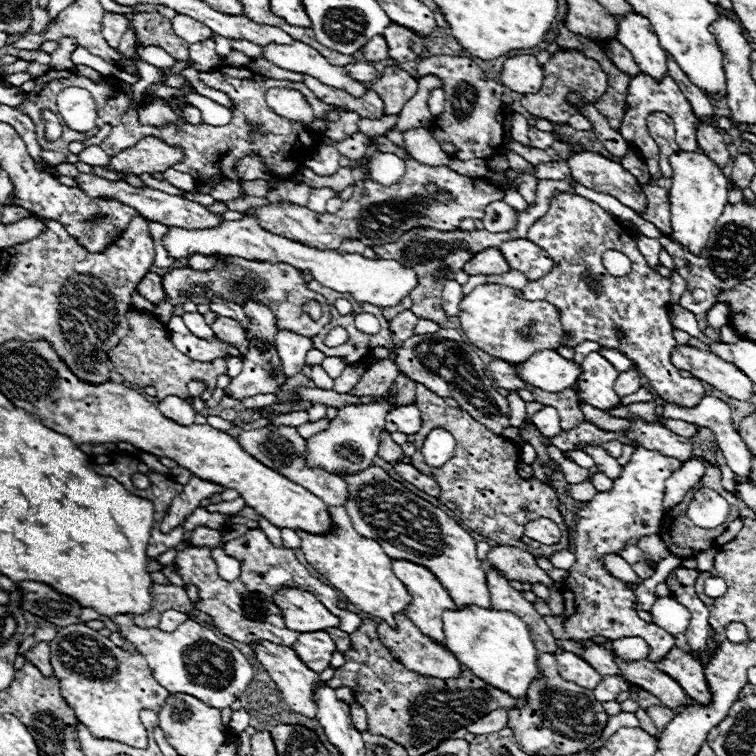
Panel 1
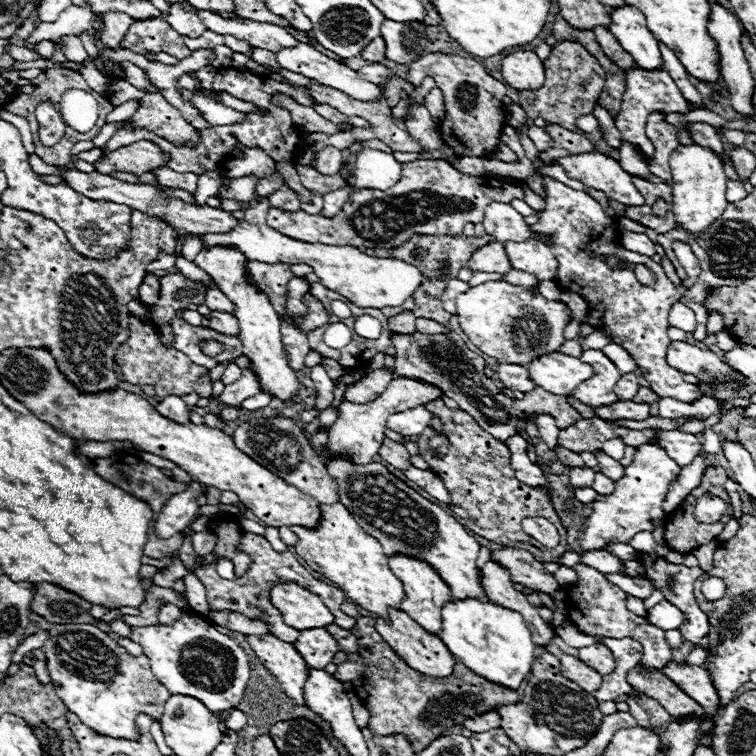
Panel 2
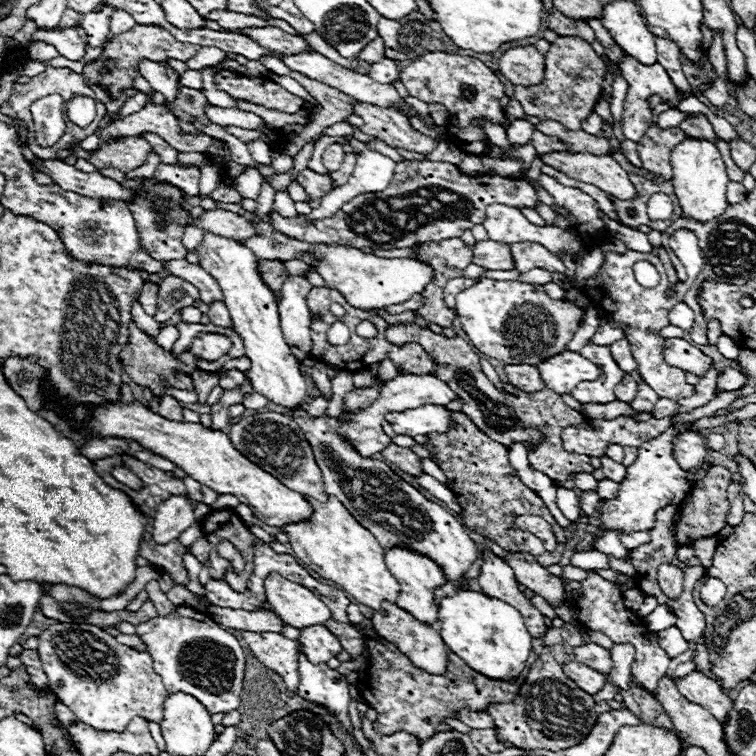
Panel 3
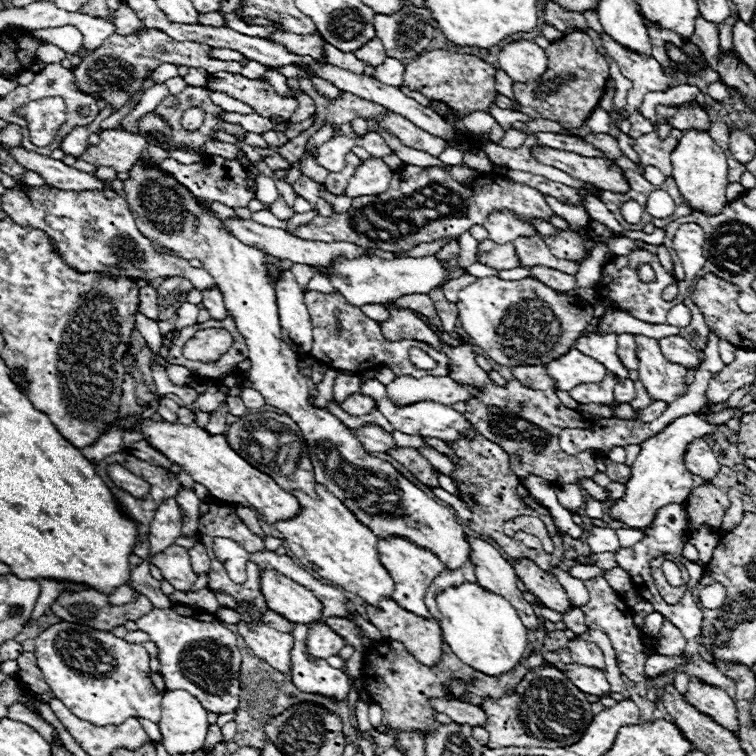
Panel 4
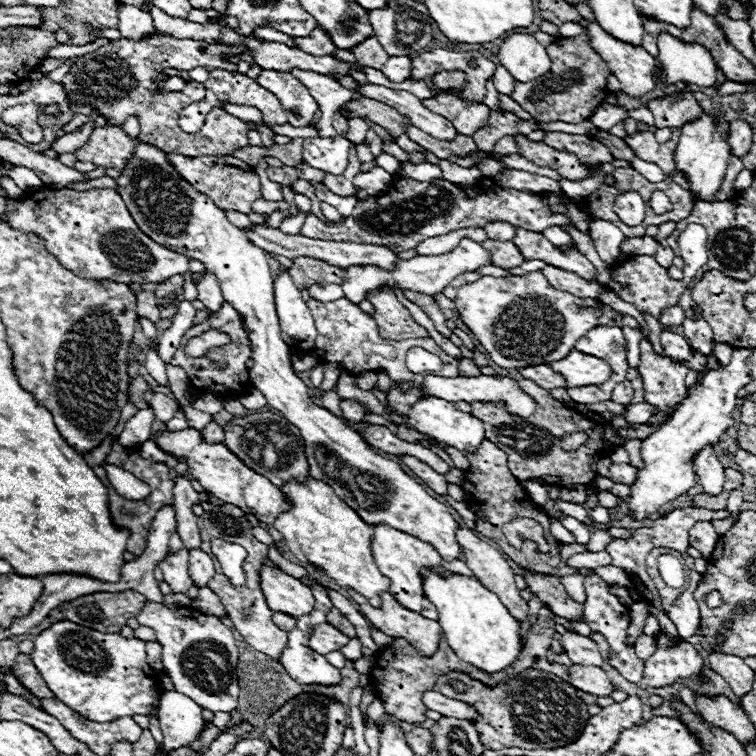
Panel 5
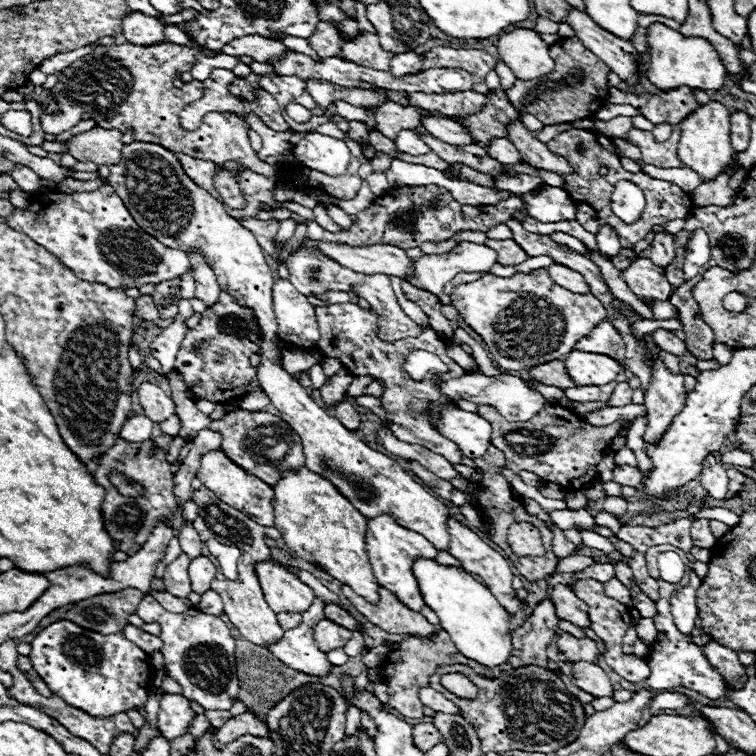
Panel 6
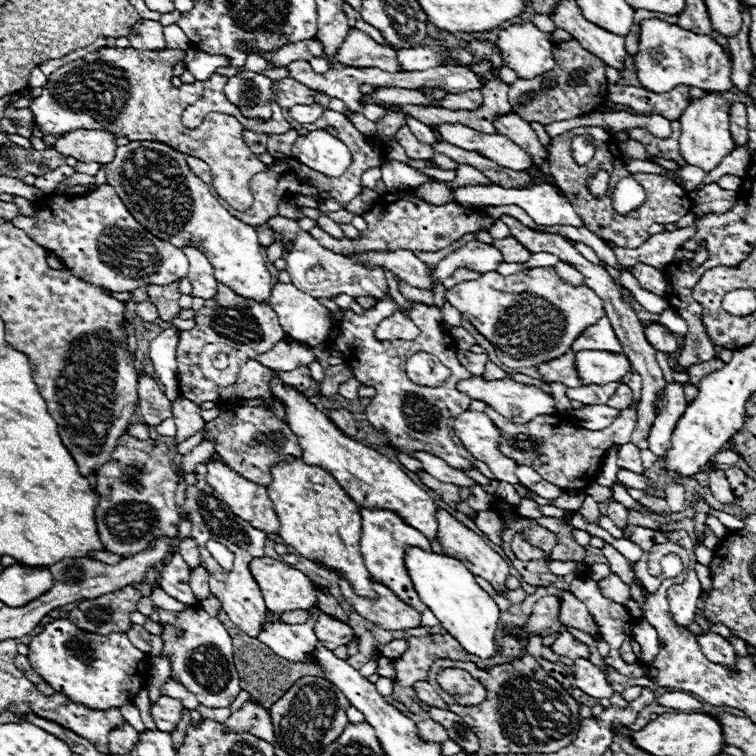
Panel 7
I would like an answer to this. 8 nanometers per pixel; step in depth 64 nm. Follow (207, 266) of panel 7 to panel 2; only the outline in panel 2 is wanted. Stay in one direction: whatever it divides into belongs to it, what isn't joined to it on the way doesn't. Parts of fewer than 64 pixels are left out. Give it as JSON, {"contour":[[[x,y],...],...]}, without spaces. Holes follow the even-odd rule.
{"contour":[[[210,312],[210,324],[212,330],[228,334],[228,336],[240,336],[240,328],[238,328],[238,320],[230,314],[222,314],[222,312]]]}

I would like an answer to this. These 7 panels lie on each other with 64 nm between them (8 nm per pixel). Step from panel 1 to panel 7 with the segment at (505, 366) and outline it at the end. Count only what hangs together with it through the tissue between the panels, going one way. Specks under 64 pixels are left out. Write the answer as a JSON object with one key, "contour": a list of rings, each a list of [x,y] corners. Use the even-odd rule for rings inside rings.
{"contour":[[[566,352],[560,358],[554,358],[550,362],[544,362],[538,366],[538,372],[542,376],[544,382],[562,382],[566,388],[576,388],[582,382],[576,376],[576,368],[574,368],[574,354]]]}

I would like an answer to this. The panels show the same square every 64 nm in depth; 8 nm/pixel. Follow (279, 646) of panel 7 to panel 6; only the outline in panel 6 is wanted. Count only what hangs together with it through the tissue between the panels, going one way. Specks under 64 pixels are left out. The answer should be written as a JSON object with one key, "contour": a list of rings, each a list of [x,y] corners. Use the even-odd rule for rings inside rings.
{"contour":[[[320,596],[316,597],[312,608],[308,608],[302,614],[300,626],[296,626],[294,630],[286,630],[284,638],[278,644],[270,646],[270,652],[278,660],[288,664],[292,670],[310,676],[326,676],[332,672],[334,666],[326,660],[326,654],[314,646],[312,640],[314,626],[324,618],[324,607],[324,599]]]}

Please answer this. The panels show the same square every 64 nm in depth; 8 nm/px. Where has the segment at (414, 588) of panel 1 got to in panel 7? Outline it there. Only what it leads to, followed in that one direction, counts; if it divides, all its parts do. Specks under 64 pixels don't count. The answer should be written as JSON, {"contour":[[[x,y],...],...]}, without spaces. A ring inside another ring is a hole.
{"contour":[[[360,508],[360,514],[362,514],[362,540],[360,540],[360,552],[364,556],[364,562],[366,562],[366,568],[370,570],[372,578],[380,584],[386,584],[392,592],[396,592],[396,596],[400,596],[400,600],[404,600],[408,606],[416,608],[418,612],[424,612],[426,606],[422,604],[418,592],[414,590],[414,584],[408,576],[408,570],[406,570],[406,562],[404,562],[404,556],[406,556],[406,548],[408,546],[416,546],[416,548],[424,548],[424,550],[432,550],[428,538],[418,532],[416,528],[404,524],[394,512],[388,512],[388,510],[362,510]]]}

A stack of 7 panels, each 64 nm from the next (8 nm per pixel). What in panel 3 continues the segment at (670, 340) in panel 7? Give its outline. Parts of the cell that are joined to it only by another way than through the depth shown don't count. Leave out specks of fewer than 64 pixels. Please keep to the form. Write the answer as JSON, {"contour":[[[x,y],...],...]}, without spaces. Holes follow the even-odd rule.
{"contour":[[[668,338],[664,344],[664,360],[684,372],[692,372],[696,376],[704,376],[710,370],[714,360],[702,354],[696,346],[688,344],[682,338]]]}

